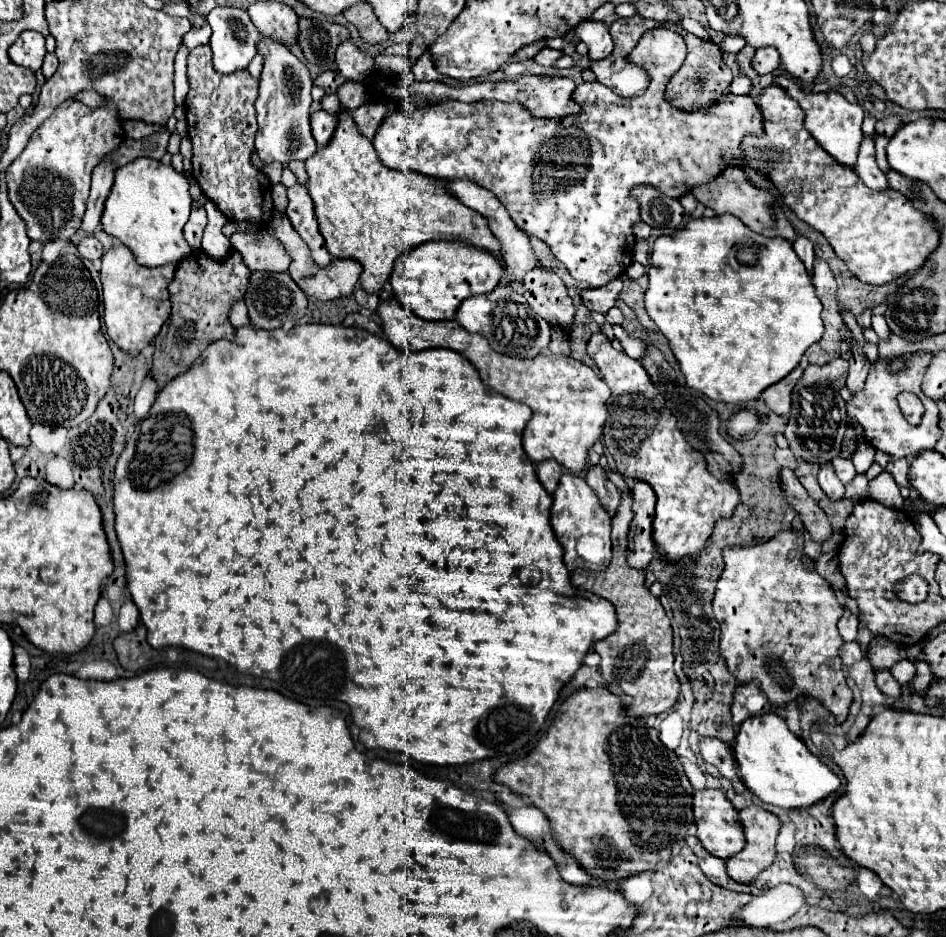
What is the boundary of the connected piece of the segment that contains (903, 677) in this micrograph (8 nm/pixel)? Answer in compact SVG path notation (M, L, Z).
M899 660L893 668L891 668L891 674L901 680L901 684L905 682L911 682L913 676L915 676L915 666L909 662L909 660Z

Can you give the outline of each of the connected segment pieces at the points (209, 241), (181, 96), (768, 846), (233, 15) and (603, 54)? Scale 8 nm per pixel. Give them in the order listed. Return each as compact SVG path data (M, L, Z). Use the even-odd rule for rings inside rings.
M207 198L205 202L205 212L207 212L207 226L205 226L205 232L203 232L203 250L215 258L215 260L221 260L229 254L231 250L231 244L229 244L229 238L223 234L223 226L229 222L227 216L217 208L217 204L213 200Z
M181 44L179 52L175 54L175 104L183 106L187 92L189 92L189 78L187 78L187 58L189 58L189 48Z
M749 806L739 812L747 844L745 848L727 860L727 874L743 884L753 882L759 872L769 868L777 856L775 840L781 828L781 820L759 808Z
M217 6L209 12L207 22L213 30L211 34L211 50L213 50L213 66L217 72L221 74L231 74L235 70L247 68L249 62L253 60L253 56L257 54L255 50L255 42L259 38L257 28L253 26L253 22L249 20L249 14L241 8L231 8L231 6Z
M585 20L583 24L579 24L579 28L575 28L575 34L583 44L587 44L591 60L607 58L613 50L613 40L609 34L609 26L605 22Z

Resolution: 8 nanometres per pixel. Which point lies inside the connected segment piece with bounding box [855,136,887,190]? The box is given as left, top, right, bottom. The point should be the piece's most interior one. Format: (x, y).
(872, 176)

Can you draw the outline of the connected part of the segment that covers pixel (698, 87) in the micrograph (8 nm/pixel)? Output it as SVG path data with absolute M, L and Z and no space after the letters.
M657 22L657 26L663 26L665 28L671 28L675 30L677 34L681 34L689 46L689 68L681 68L667 84L667 90L665 90L665 98L671 106L679 108L679 110L687 110L687 112L695 112L695 110L705 110L709 108L711 104L715 104L717 100L725 98L729 94L729 86L731 86L731 80L733 80L733 74L731 70L727 68L725 60L723 60L723 52L721 48L711 42L711 40L701 40L689 32L685 32L679 24L673 24L673 22Z

